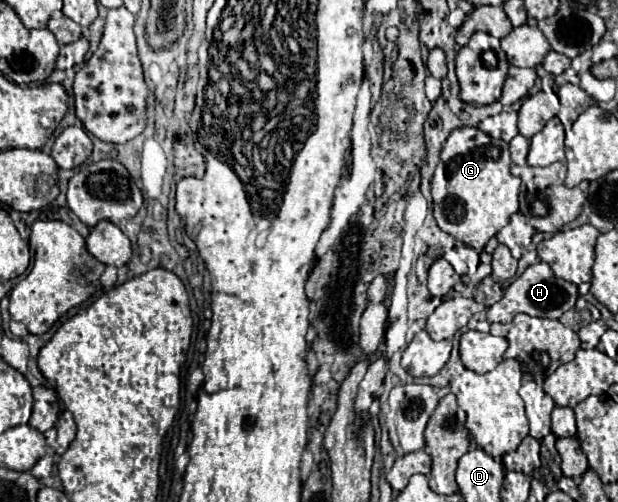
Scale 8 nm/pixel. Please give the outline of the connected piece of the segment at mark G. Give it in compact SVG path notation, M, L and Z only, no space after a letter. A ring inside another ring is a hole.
M473 126L453 130L441 150L441 160L431 180L433 216L439 228L477 252L483 252L487 240L519 210L521 180L511 176L509 170L511 158L507 142L495 140Z

